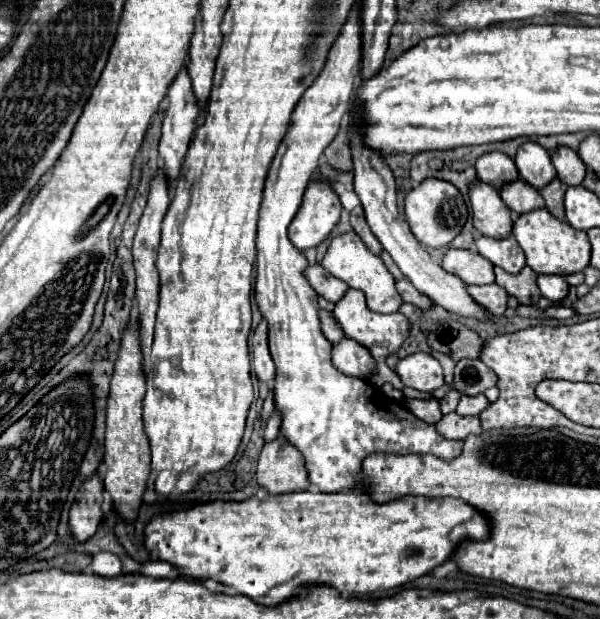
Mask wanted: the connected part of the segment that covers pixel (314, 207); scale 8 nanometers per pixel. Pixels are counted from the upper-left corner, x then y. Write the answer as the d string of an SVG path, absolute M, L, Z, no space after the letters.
M311 182L305 190L299 212L289 226L289 240L299 250L319 246L337 226L341 210L339 194L331 186Z

